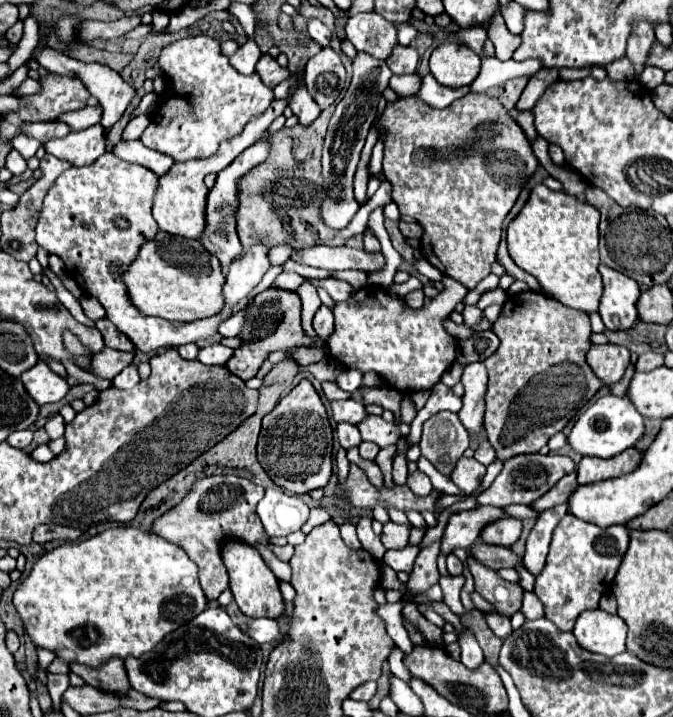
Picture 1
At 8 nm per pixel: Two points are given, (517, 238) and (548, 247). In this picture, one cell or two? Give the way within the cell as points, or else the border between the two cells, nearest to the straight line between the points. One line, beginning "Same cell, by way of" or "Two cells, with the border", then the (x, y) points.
Same cell, by way of (530, 254)

